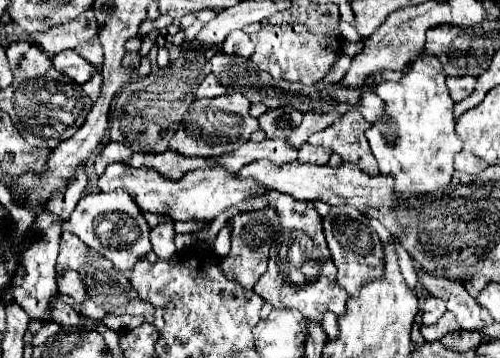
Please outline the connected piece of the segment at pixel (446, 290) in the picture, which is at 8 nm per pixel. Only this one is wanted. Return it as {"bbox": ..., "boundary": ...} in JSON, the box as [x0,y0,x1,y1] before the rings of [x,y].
{"bbox":[416,264,484,330],"boundary":[[[416,264],[416,270],[420,276],[420,282],[428,288],[428,292],[446,302],[448,312],[452,312],[456,316],[462,330],[480,330],[484,326],[484,322],[480,318],[480,306],[476,304],[476,300],[466,292],[466,288],[460,282],[450,280],[450,278],[428,276],[418,264]]]}

